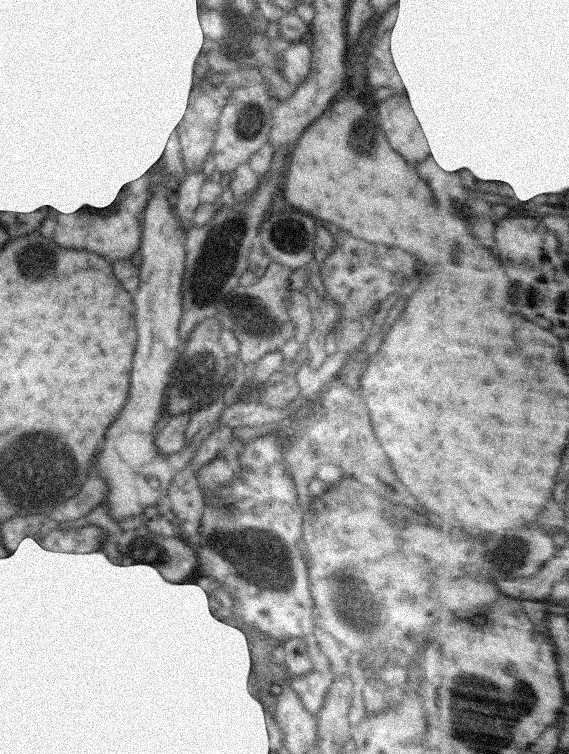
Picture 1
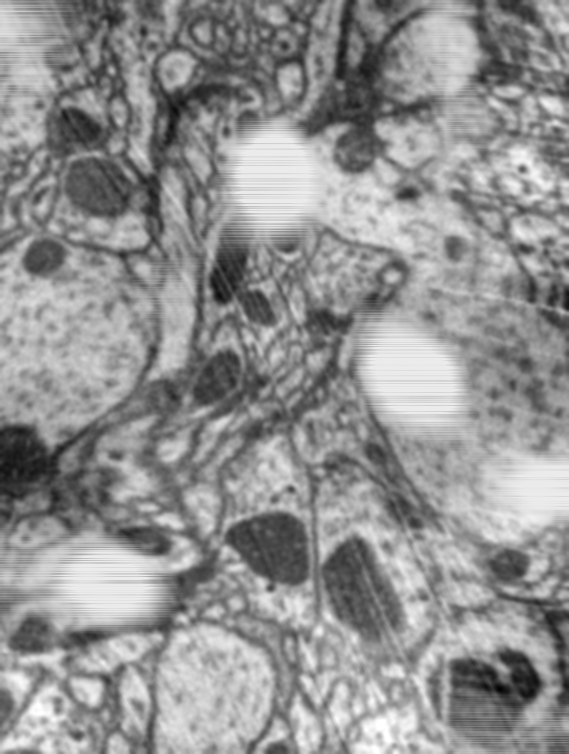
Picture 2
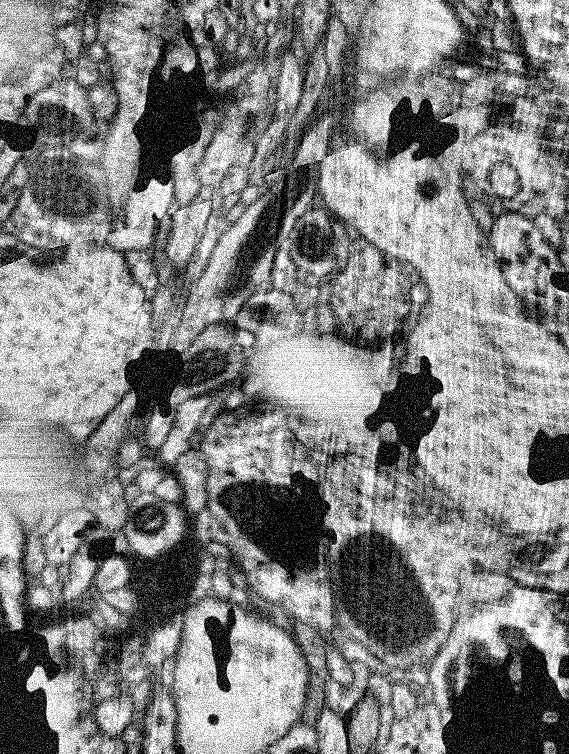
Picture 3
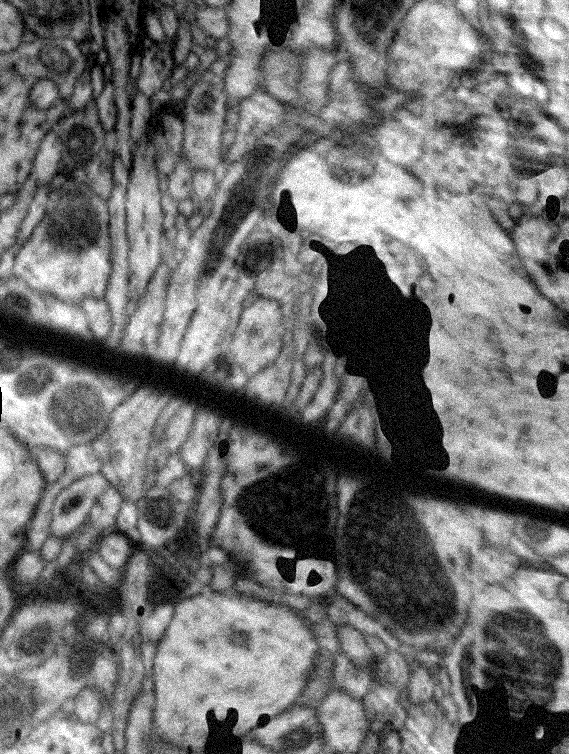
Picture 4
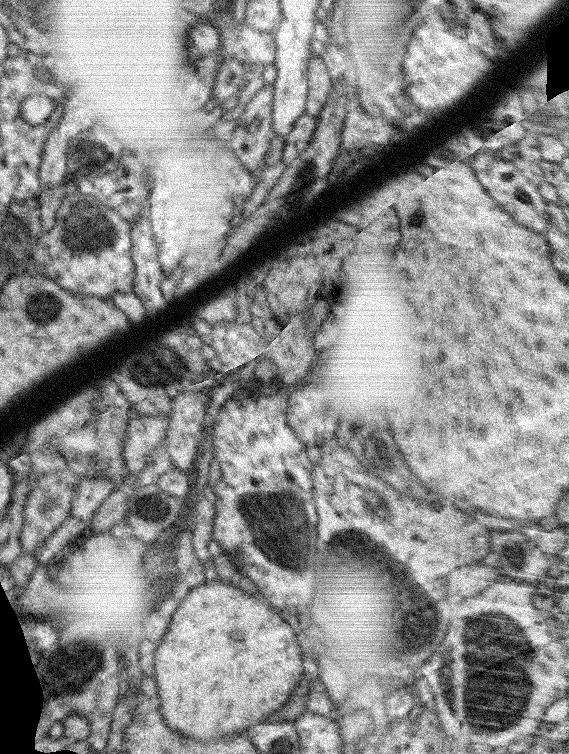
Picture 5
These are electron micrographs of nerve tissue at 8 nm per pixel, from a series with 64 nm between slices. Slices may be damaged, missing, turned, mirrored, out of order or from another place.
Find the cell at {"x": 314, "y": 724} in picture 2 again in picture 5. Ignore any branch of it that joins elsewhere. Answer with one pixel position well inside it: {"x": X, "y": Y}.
{"x": 322, "y": 745}

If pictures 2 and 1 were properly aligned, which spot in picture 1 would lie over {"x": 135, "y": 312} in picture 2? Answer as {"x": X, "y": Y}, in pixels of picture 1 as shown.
{"x": 119, "y": 317}

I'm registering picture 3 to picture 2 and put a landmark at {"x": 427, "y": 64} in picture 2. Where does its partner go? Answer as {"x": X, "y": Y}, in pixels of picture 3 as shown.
{"x": 393, "y": 37}

